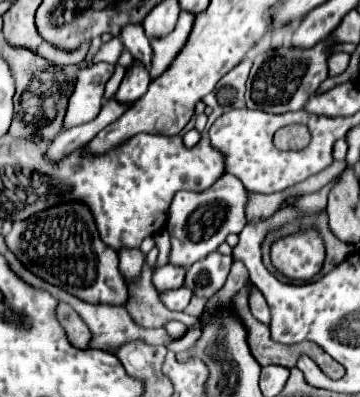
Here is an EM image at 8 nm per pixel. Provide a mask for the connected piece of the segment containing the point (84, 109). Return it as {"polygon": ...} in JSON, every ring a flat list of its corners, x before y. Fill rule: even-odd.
{"polygon":[[93,64,85,70,79,70,75,92,67,106,67,116,63,124,65,128,85,124,99,114,99,108,103,104,103,90,113,72,113,64]]}

